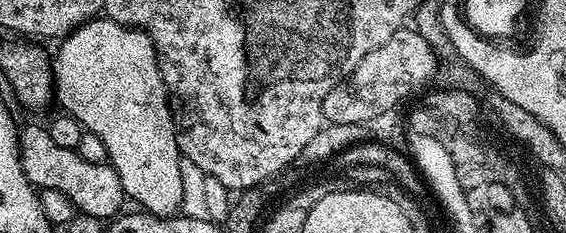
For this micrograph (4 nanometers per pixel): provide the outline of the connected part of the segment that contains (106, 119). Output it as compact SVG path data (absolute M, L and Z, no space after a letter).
M96 17L80 28L75 29L68 37L60 42L59 53L53 61L53 93L62 109L68 116L73 117L80 122L86 132L91 132L101 139L108 151L108 162L120 177L124 185L125 194L130 199L135 199L146 212L151 212L156 216L174 216L180 209L184 195L182 187L183 158L180 154L177 141L177 131L173 123L173 115L169 107L169 97L163 83L162 73L158 69L157 53L154 51L153 41L146 33L132 26L117 24L106 17Z

